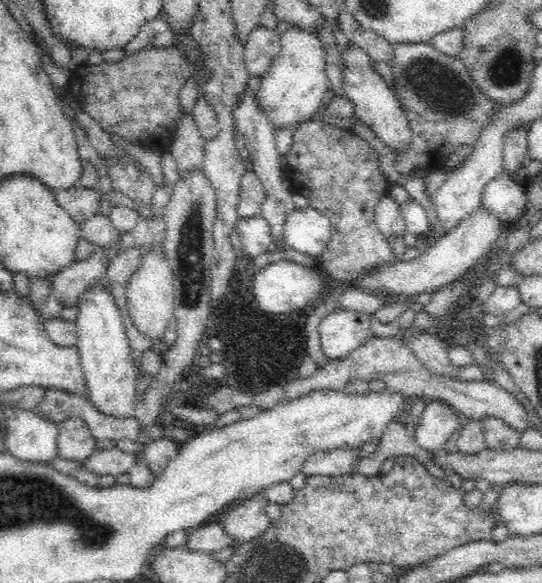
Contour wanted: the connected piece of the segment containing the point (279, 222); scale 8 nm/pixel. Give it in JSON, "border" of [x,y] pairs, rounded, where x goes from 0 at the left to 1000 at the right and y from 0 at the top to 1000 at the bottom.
{"border":[[[458,153],[454,165],[432,190],[437,211],[439,230],[448,238],[448,245],[465,271],[467,292],[474,300],[489,331],[489,343],[483,350],[482,370],[493,379],[498,391],[500,413],[511,422],[513,432],[528,432],[535,429],[526,408],[526,383],[533,376],[537,365],[544,365],[539,333],[530,324],[520,309],[526,298],[524,288],[518,285],[515,262],[509,256],[507,226],[500,220],[500,209],[493,206],[493,199],[485,196],[485,189],[478,189],[478,178],[470,172],[470,156]]]}

